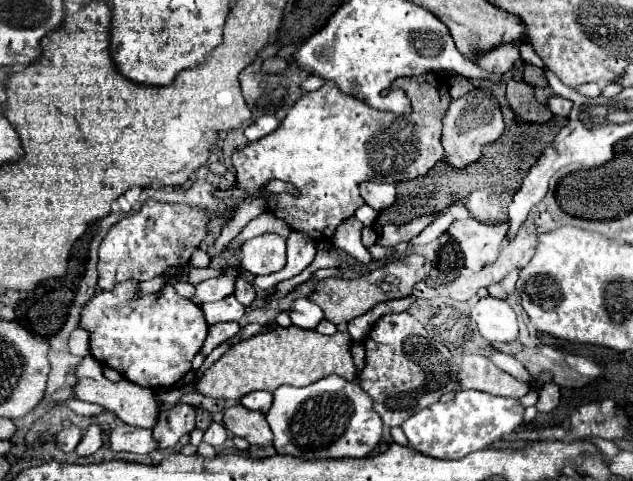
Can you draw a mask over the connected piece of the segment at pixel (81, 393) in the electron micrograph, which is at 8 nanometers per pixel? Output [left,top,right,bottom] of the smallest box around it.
[74,356,160,428]

